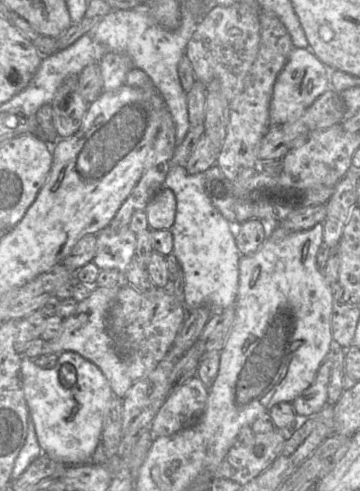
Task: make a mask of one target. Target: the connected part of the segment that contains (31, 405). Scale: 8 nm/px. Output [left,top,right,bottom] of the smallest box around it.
[21,351,115,465]

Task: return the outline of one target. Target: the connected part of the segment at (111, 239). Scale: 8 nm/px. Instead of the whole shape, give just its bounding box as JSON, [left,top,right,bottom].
[93,226,136,273]

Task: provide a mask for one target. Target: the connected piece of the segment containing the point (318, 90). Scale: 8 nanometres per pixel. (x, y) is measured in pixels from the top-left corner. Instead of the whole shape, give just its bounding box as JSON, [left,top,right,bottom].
[270,48,330,126]

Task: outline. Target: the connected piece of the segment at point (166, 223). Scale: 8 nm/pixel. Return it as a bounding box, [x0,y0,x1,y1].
[144,187,176,230]

